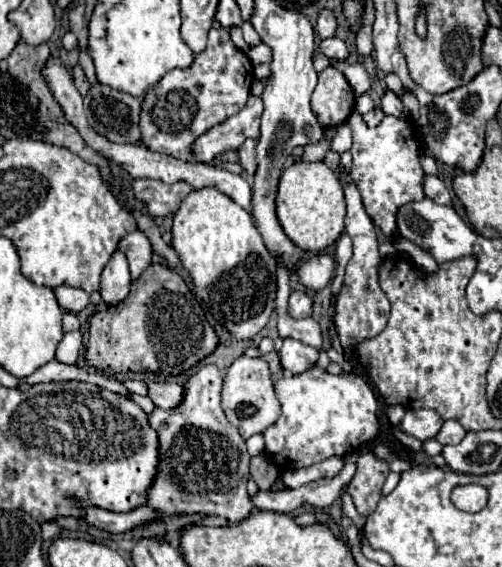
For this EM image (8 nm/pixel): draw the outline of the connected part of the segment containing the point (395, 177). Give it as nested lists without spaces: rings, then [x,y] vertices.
[[[354,109],[352,115],[348,117],[348,127],[352,129],[352,177],[354,183],[358,185],[358,191],[362,195],[364,201],[364,209],[366,213],[372,217],[372,221],[384,231],[384,235],[394,237],[396,235],[396,211],[400,205],[410,203],[410,201],[420,201],[424,199],[424,191],[422,191],[422,179],[424,179],[424,171],[420,167],[420,145],[418,145],[418,137],[416,137],[416,129],[412,127],[410,121],[400,121],[392,115],[386,115],[382,119],[382,123],[374,129],[370,129],[364,121],[362,115]]]

